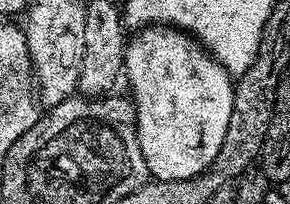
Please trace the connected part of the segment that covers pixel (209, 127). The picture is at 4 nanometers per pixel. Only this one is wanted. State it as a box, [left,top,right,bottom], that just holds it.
[124,24,234,181]

